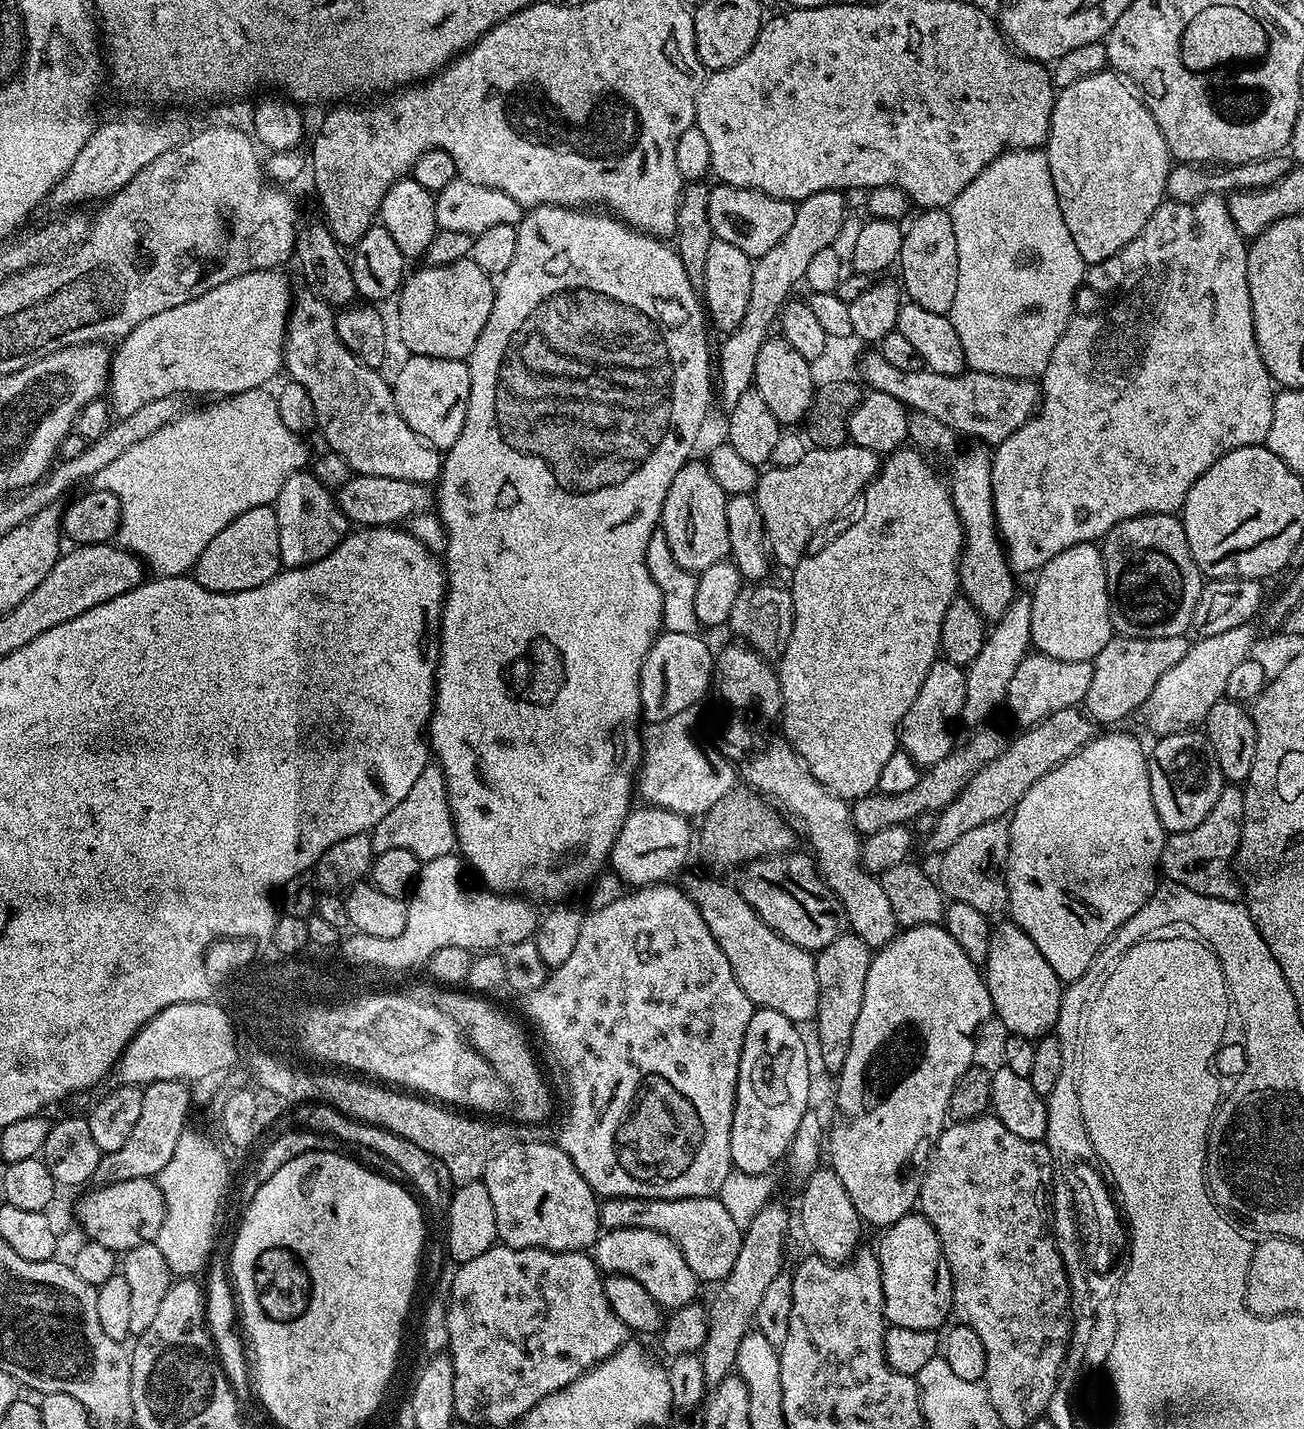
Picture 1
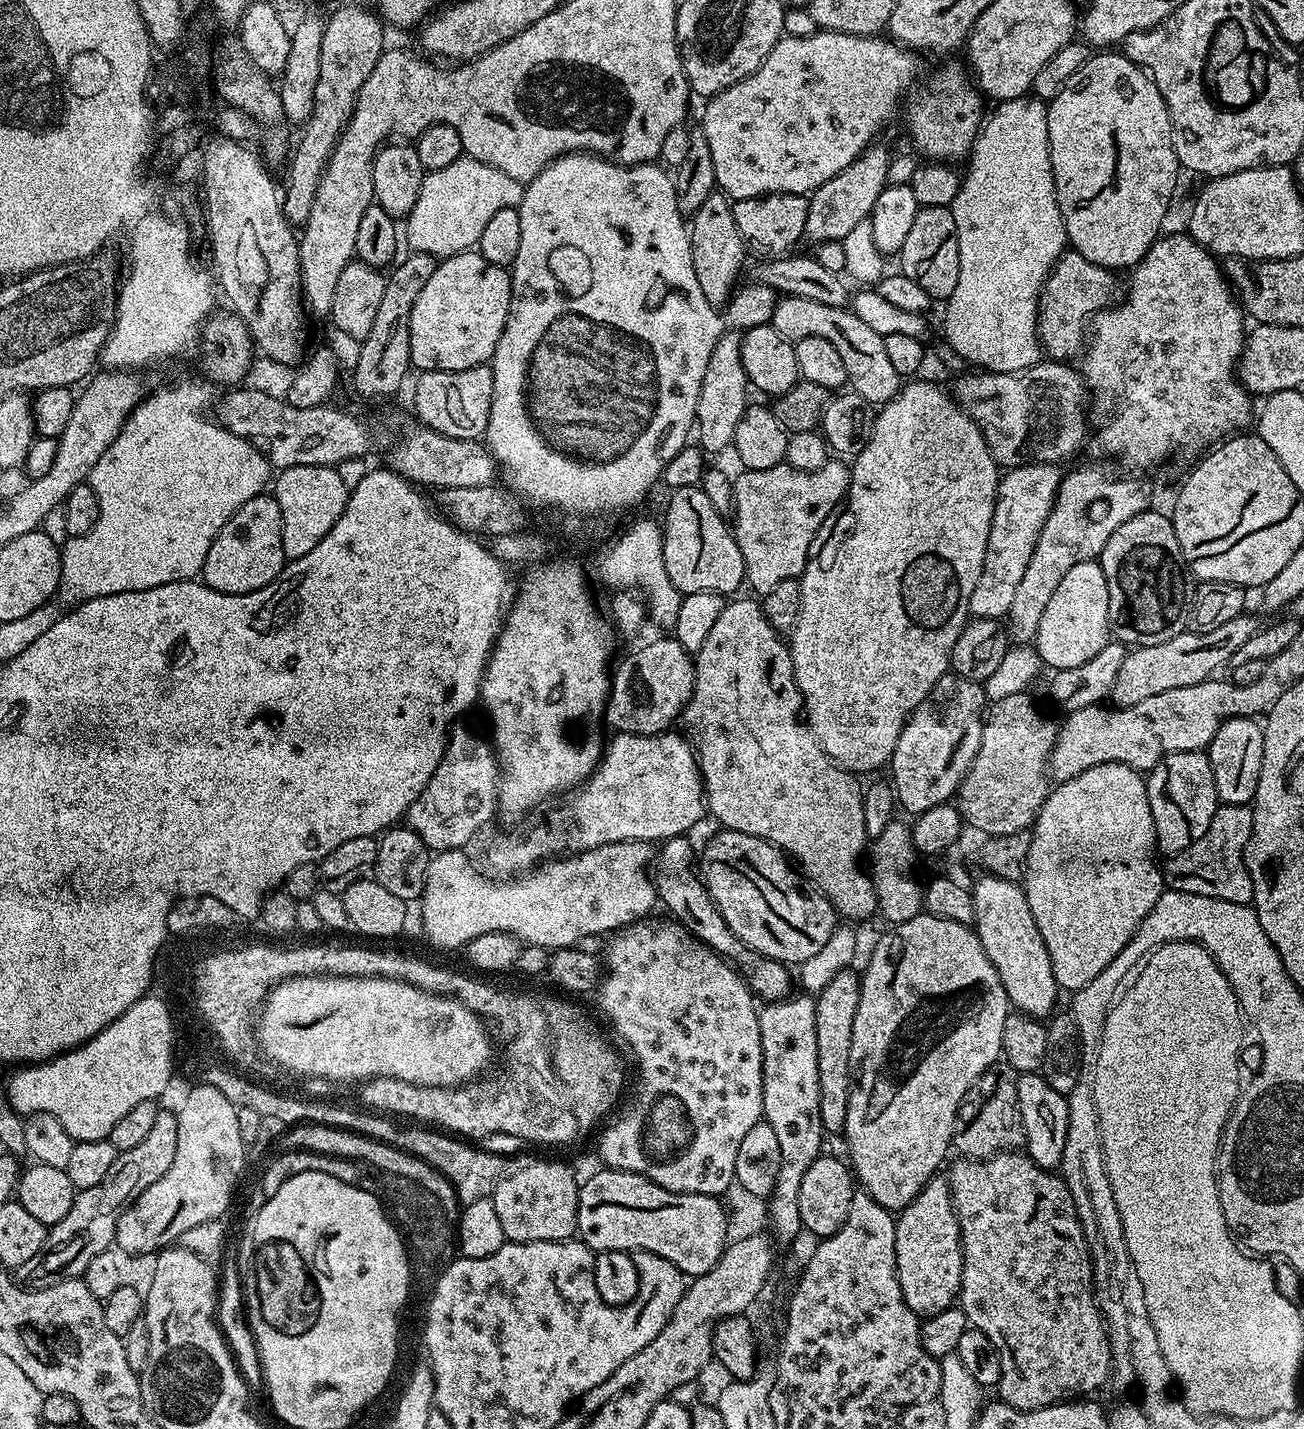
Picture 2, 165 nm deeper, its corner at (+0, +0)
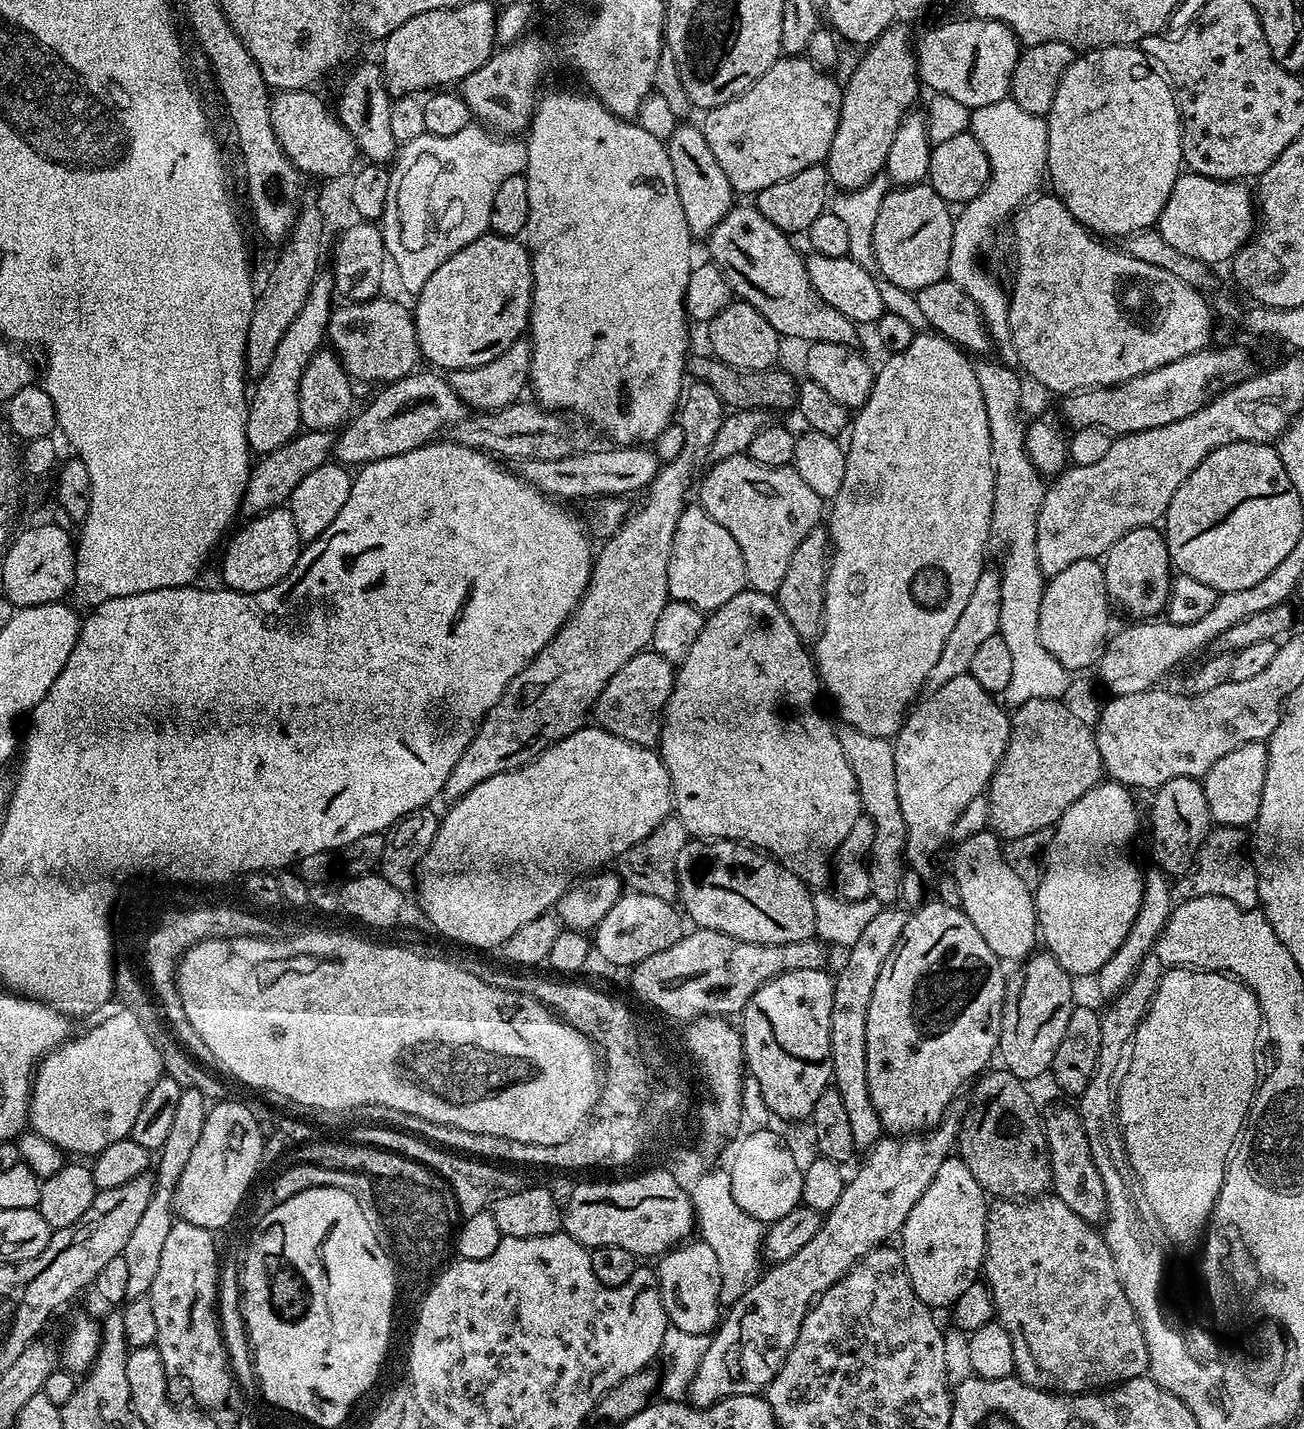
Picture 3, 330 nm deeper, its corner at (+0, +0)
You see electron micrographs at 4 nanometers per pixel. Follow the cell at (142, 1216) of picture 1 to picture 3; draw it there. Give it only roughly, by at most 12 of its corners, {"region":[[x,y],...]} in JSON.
{"region":[[236,1100],[208,1109],[175,1215],[219,1230],[262,1167],[265,1130]]}

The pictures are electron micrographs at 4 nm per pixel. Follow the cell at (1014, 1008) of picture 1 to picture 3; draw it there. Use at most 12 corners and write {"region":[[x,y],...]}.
{"region":[[985,830],[961,840],[959,908],[1001,962],[1038,944],[1033,889]]}

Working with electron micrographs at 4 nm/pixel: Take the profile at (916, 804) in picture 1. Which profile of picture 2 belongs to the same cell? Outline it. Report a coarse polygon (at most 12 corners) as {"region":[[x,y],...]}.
{"region":[[1028,692],[991,701],[960,783],[964,824],[1031,829],[1057,727]]}

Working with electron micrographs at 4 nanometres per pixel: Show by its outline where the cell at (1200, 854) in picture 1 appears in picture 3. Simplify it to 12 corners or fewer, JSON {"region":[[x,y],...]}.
{"region":[[1213,827],[1175,877],[1180,900],[1260,899],[1249,833]]}

